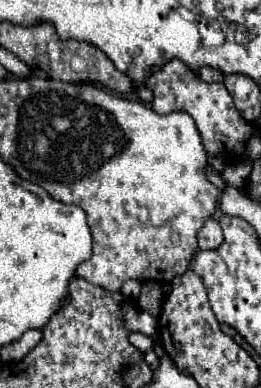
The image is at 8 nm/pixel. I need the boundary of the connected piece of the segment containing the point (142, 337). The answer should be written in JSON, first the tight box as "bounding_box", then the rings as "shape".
{"bounding_box":[130,332,154,352],"shape":[[[140,332],[130,334],[130,342],[132,342],[138,350],[142,350],[142,352],[148,352],[148,350],[154,348],[154,340],[152,340],[150,336],[146,336],[146,334],[140,334]]]}

